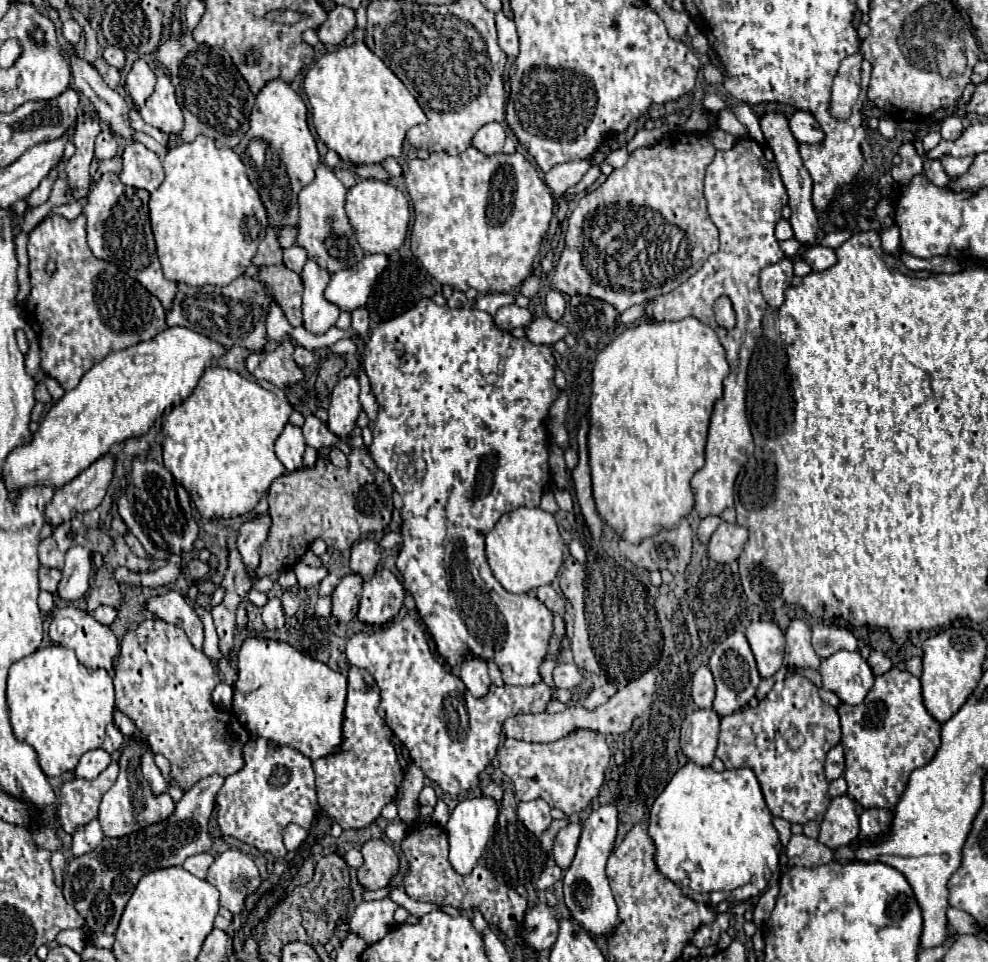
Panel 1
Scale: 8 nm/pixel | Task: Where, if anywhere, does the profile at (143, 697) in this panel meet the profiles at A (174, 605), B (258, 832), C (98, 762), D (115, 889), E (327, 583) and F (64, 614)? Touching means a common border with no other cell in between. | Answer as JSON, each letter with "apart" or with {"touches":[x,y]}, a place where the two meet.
{"A":{"touches":[182,629]},"B":{"touches":[242,759]},"C":"apart","D":{"touches":[205,777]},"E":"apart","F":{"touches":[117,657]}}

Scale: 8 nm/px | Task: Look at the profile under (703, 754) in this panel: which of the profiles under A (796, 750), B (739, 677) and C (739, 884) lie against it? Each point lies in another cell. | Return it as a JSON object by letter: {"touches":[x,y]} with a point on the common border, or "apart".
{"A":{"touches":[718,736]},"B":{"touches":[716,712]},"C":{"touches":[698,764]}}

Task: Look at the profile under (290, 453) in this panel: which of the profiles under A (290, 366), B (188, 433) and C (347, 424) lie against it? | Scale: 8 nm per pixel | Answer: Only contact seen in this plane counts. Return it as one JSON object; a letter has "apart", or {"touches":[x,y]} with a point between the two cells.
{"A":"apart","B":{"touches":[275,451]},"C":"apart"}

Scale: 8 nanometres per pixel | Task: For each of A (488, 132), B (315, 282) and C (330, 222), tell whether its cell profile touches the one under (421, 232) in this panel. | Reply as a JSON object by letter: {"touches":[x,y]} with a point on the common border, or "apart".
{"A":{"touches":[483,153]},"B":"apart","C":"apart"}

